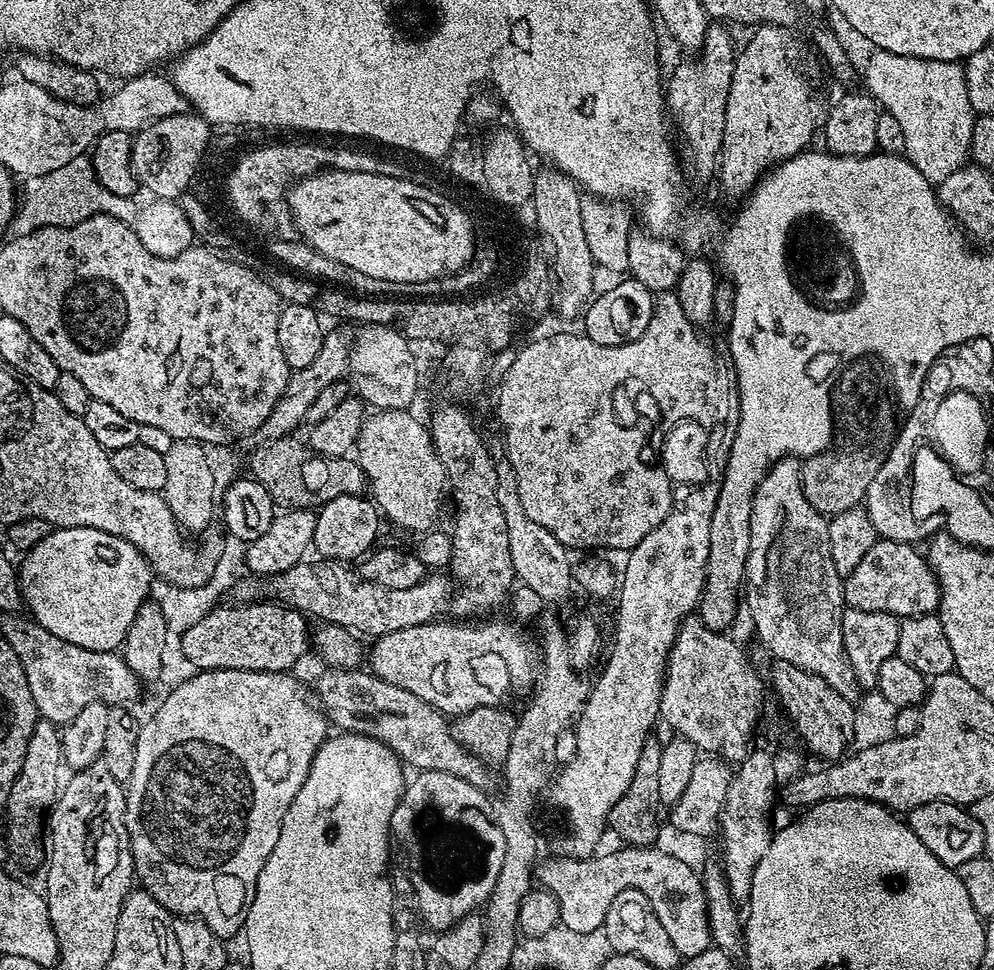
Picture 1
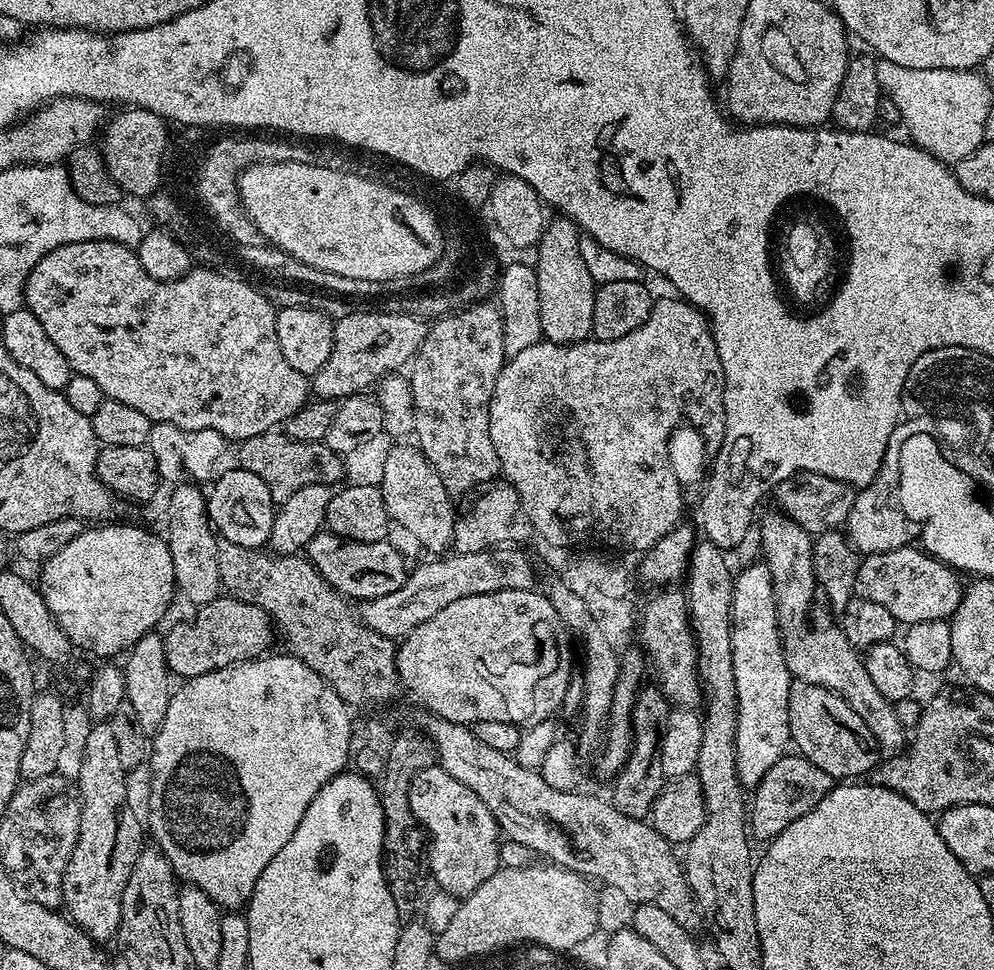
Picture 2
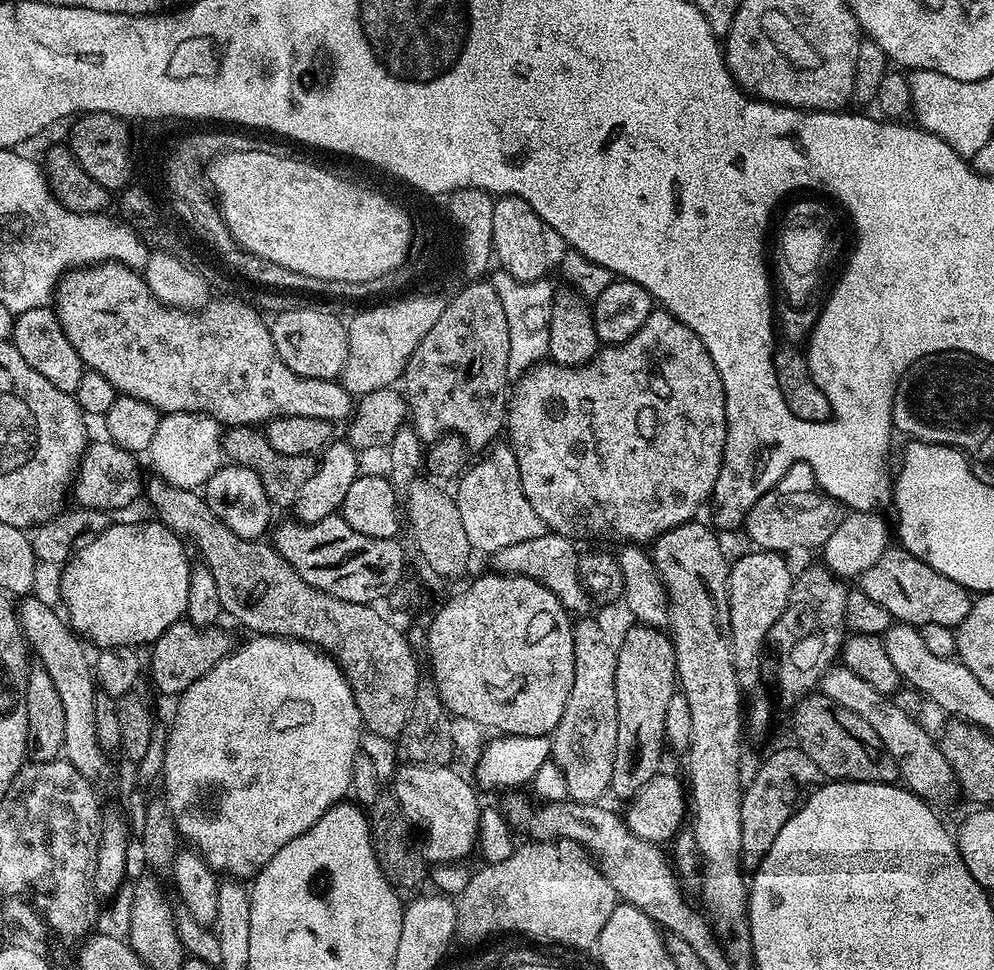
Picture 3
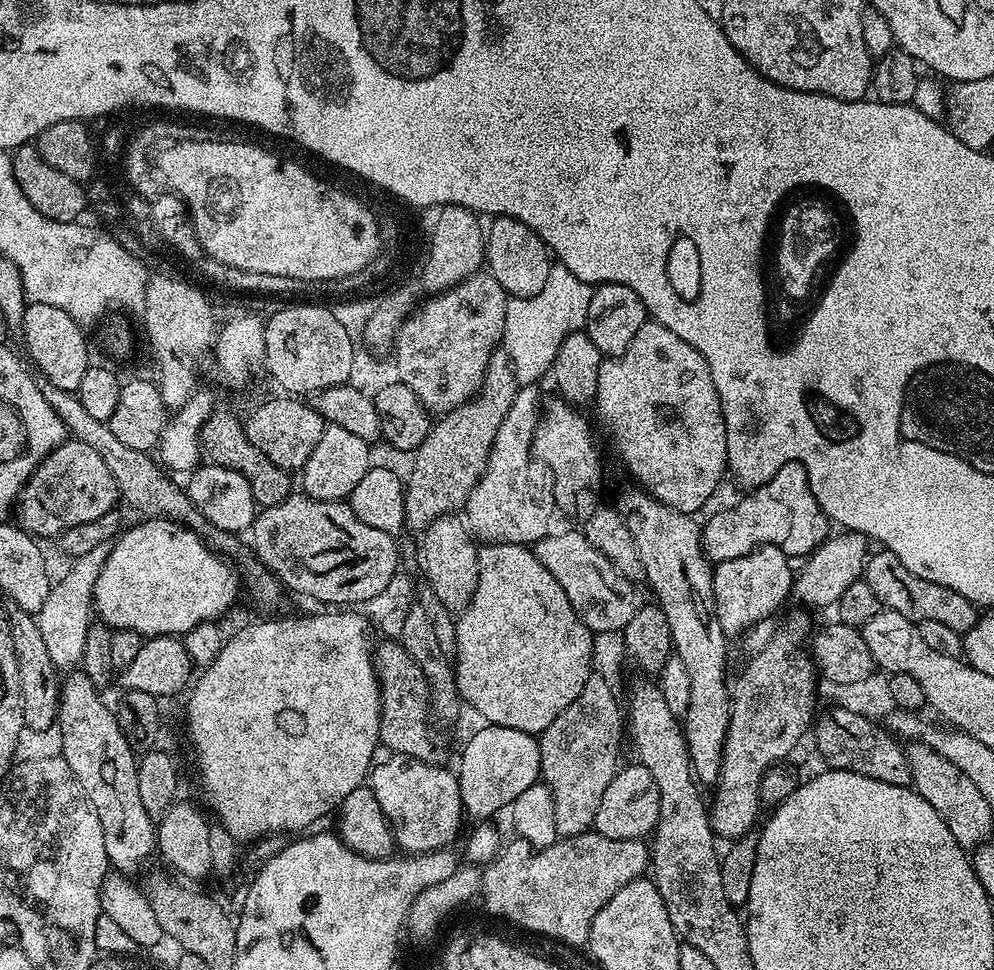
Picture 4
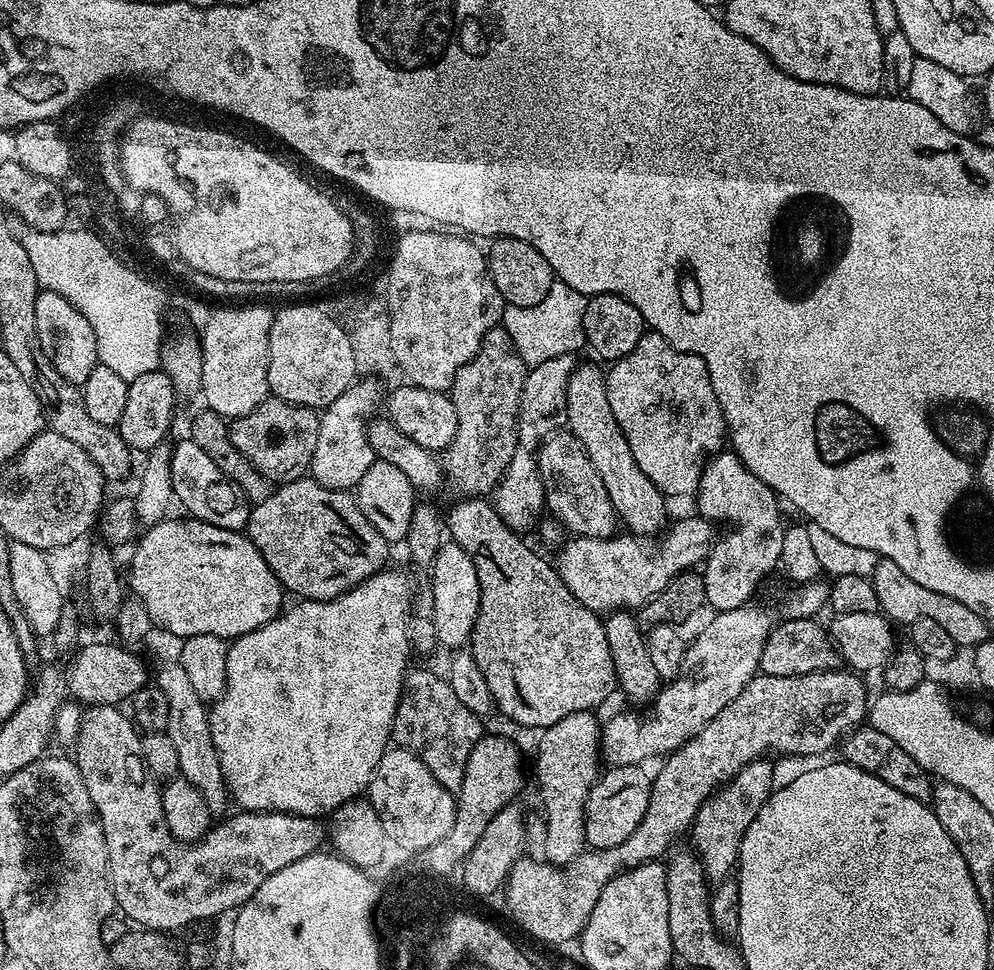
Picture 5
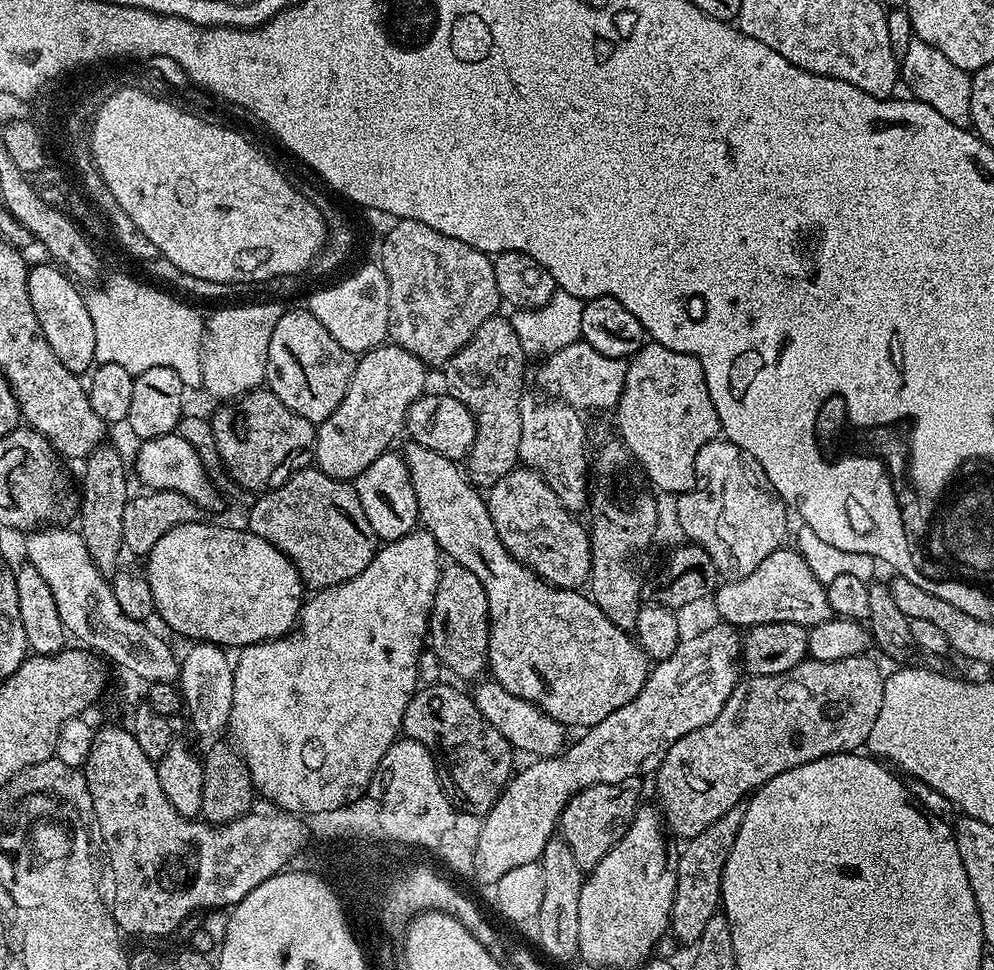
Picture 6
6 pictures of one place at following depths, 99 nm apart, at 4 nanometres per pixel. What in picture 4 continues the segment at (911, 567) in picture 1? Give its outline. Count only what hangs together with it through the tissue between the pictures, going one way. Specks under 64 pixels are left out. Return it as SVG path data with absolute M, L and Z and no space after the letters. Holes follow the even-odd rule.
M876 550L867 557L863 565L862 578L874 590L878 602L884 607L902 614L902 618L910 618L917 622L942 622L950 626L950 630L958 633L969 632L978 619L977 605L972 604L958 590L950 590L946 586L938 586L938 582L926 582L926 578L918 578L918 574L910 574L902 562L892 552Z

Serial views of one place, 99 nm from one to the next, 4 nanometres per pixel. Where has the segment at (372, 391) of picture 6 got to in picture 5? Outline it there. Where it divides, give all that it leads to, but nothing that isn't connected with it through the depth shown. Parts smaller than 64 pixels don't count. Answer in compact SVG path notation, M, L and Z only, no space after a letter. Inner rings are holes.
M357 379L330 406L319 413L318 443L310 469L311 479L330 490L347 492L362 482L362 474L370 470L376 455L368 441L368 421L377 415L376 403L382 400L380 388L372 380Z

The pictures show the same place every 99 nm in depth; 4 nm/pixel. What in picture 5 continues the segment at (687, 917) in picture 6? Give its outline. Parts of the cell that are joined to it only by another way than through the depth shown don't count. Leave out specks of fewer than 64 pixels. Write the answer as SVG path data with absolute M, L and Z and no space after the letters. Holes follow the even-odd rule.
M768 758L750 762L745 768L738 770L738 774L734 774L731 780L717 788L698 810L696 821L690 829L693 844L691 847L709 881L727 881L733 875L740 859L742 838L746 830L750 830L750 822L758 818L758 810L762 810L762 806L774 791L772 762Z

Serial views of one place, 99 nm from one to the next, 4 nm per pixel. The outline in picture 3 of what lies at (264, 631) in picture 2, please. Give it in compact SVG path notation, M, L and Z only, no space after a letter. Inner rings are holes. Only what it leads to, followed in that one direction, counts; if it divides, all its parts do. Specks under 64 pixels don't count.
M187 619L180 620L177 624L171 624L163 634L158 637L155 644L151 645L152 657L147 657L146 672L152 675L152 684L160 692L172 698L179 697L202 674L214 670L218 662L227 656L234 647L234 641L220 629L220 626L210 628L197 628Z

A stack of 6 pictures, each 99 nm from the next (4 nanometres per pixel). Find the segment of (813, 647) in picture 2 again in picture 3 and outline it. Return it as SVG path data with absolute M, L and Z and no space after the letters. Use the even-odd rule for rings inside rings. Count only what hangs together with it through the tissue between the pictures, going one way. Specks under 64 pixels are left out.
M833 666L820 679L818 692L826 698L833 699L839 706L853 711L867 725L872 726L881 738L882 746L893 756L900 771L899 779L906 785L908 791L920 797L921 800L941 806L947 800L958 796L958 785L954 770L950 770L950 762L942 754L937 737L931 736L919 723L917 717L905 714L894 706L891 695L874 690L870 682L860 678L843 666Z

